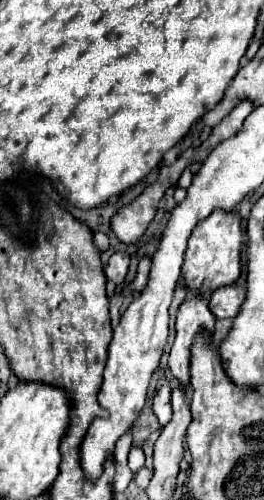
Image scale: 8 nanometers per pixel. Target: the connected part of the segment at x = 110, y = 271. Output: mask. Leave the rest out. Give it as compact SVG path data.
M113 253L109 257L107 267L105 267L107 279L113 281L115 285L121 285L125 281L127 271L129 271L129 263L131 263L131 257L127 253Z

